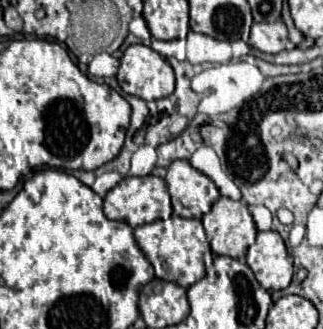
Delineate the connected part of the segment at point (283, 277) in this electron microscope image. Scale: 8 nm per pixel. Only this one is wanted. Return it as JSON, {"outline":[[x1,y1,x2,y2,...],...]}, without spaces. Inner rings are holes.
{"outline":[[274,231,258,233,256,243,248,249,248,267,266,291,280,291,290,285,294,275,282,237]]}

